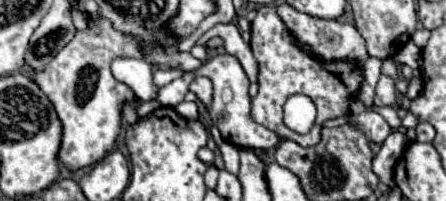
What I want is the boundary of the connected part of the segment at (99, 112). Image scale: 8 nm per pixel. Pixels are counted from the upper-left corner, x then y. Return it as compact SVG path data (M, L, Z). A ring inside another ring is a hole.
M101 18L99 28L89 26L87 32L77 32L43 70L33 70L31 74L31 80L51 100L63 126L57 160L73 172L99 162L113 148L121 130L121 102L135 100L135 94L125 84L117 82L109 70L115 56L141 58L139 48L135 48L127 36L119 36L109 20Z

